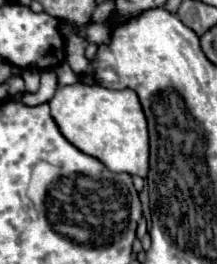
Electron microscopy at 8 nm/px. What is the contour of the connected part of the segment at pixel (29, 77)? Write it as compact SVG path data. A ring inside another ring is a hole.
M24 70L22 80L26 82L26 92L36 92L40 86L40 72L38 70Z

